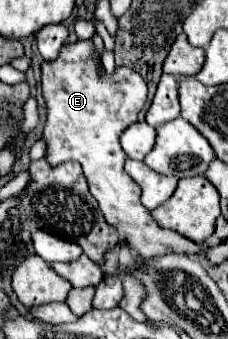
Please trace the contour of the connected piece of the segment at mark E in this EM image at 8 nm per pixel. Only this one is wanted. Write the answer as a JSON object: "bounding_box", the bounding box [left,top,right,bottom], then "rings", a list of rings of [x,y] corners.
{"bounding_box":[42,40,204,322],"rings":[[[78,40],[62,46],[60,56],[54,62],[42,64],[42,94],[48,108],[42,132],[42,138],[48,142],[46,160],[52,166],[62,164],[64,160],[78,160],[82,164],[92,196],[98,200],[106,222],[116,228],[120,238],[118,244],[104,254],[104,262],[98,262],[98,266],[104,276],[120,276],[124,290],[120,308],[134,320],[146,322],[146,316],[140,310],[140,304],[146,298],[146,286],[142,286],[142,280],[130,270],[120,270],[118,252],[122,244],[132,248],[142,260],[170,254],[170,250],[178,250],[186,256],[200,256],[204,252],[200,244],[194,244],[178,232],[160,228],[158,222],[154,222],[150,210],[146,210],[140,202],[138,184],[124,170],[126,154],[120,146],[120,134],[136,122],[142,106],[146,104],[146,80],[124,66],[118,66],[112,74],[108,74],[102,70],[102,62],[98,60],[92,40]]]}

